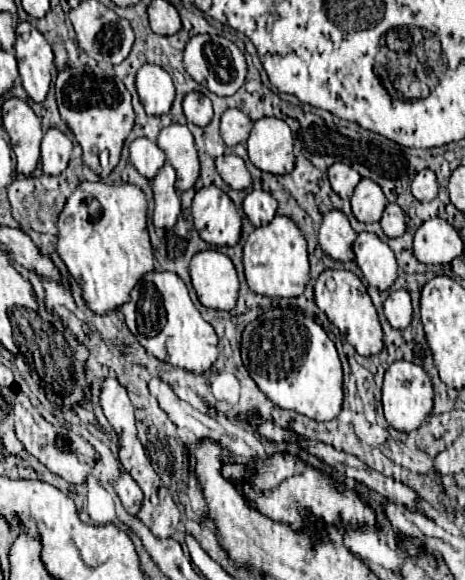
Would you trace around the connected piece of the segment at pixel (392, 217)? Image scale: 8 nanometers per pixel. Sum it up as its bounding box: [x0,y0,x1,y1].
[380,203,406,237]

